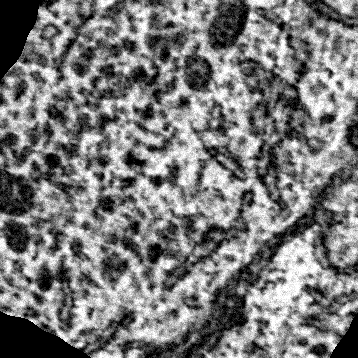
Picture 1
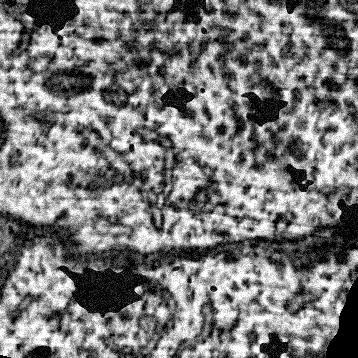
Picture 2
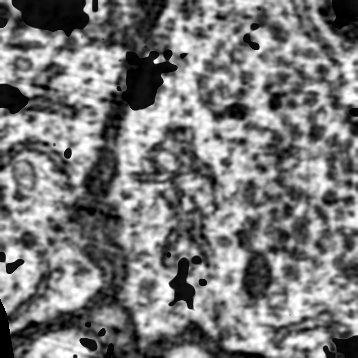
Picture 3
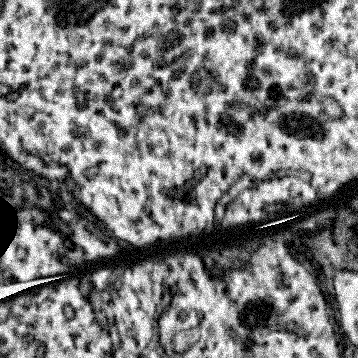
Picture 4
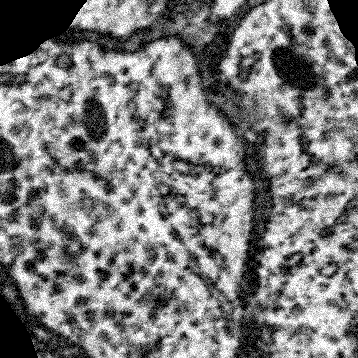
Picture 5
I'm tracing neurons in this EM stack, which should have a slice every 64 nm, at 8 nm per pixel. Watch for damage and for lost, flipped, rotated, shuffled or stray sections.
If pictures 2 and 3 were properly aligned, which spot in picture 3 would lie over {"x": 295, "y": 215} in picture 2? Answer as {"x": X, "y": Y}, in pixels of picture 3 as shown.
{"x": 159, "y": 31}

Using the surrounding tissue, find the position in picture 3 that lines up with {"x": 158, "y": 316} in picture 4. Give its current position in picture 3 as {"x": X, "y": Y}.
{"x": 44, "y": 148}

